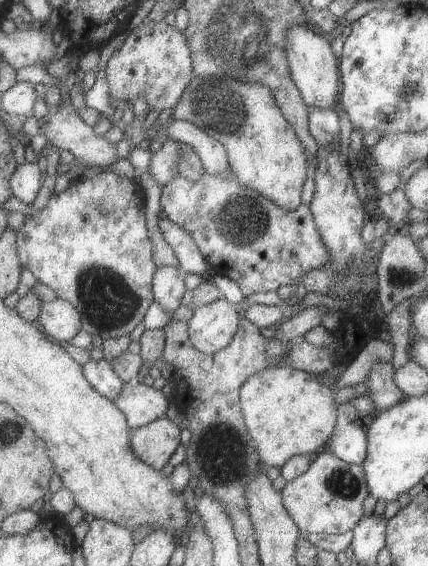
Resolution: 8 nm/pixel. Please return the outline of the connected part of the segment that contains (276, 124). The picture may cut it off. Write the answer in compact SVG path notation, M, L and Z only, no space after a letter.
M216 75L195 81L186 87L171 117L196 125L222 143L238 183L267 196L286 211L294 211L303 203L302 189L310 168L300 139L277 106L269 87Z

